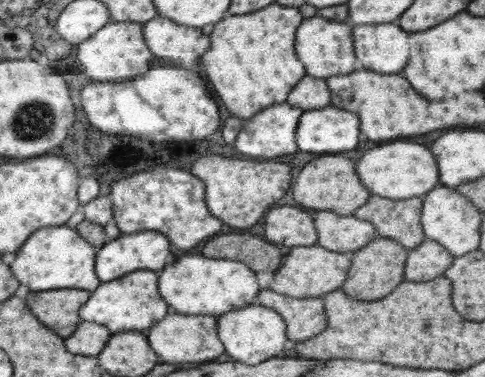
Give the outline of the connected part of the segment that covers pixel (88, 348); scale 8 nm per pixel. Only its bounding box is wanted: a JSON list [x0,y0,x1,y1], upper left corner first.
[64,323,112,357]

